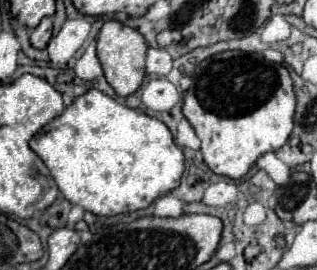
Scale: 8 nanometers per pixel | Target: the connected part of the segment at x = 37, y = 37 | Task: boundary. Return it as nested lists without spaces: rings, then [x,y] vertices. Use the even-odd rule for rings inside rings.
[[[44,18],[30,34],[30,42],[34,48],[46,48],[48,40],[52,36],[52,20],[50,18]]]

